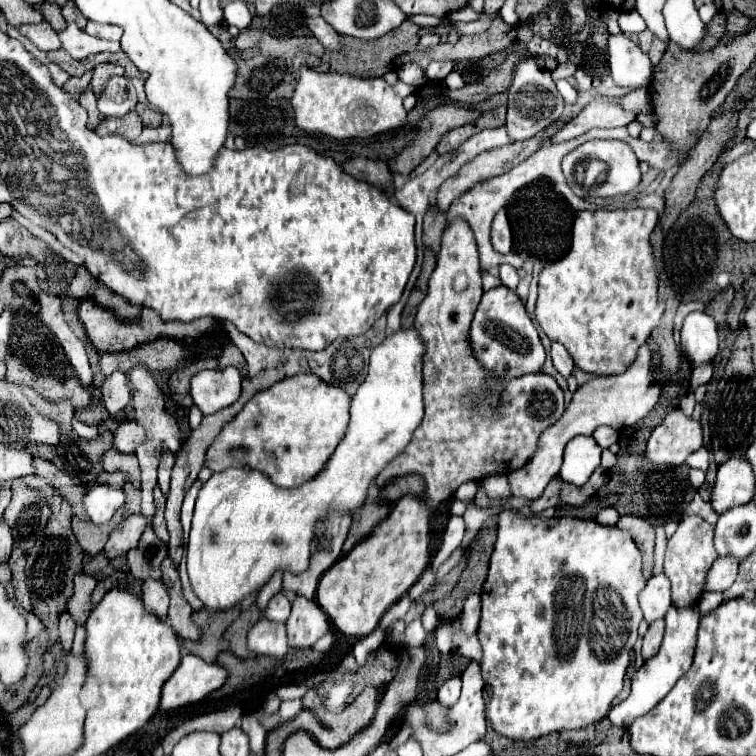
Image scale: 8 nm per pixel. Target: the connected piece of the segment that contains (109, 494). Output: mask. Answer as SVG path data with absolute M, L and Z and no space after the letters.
M96 485L84 495L84 509L92 523L108 523L114 513L124 505L124 491L110 489L108 485Z

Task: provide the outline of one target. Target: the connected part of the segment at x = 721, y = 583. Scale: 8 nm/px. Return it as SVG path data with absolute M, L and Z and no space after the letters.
M718 557L708 571L704 591L726 591L736 581L738 561L734 557Z

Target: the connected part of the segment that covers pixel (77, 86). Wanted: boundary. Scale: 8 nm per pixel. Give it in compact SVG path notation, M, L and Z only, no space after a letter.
M88 71L88 73L86 73L84 77L80 77L80 79L78 79L78 77L70 77L70 79L68 79L68 83L64 85L64 91L66 91L66 93L70 93L70 95L74 95L74 97L78 99L78 97L80 97L80 93L88 89L90 79L92 79L92 71Z

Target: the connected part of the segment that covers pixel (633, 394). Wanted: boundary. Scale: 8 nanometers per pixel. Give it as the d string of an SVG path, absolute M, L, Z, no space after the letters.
M642 345L640 351L636 353L636 359L632 361L632 365L628 365L628 369L624 373L598 375L578 387L570 405L566 407L564 415L540 435L540 445L538 445L536 453L532 455L532 459L524 467L520 467L508 475L514 497L524 497L530 501L540 497L540 493L550 483L550 479L556 477L560 471L566 443L570 439L574 439L576 435L592 435L594 429L600 425L608 425L608 427L616 427L616 429L630 427L634 423L638 423L640 419L644 419L652 411L652 407L656 405L656 401L660 397L660 377L652 371L650 357L652 357L650 347Z

